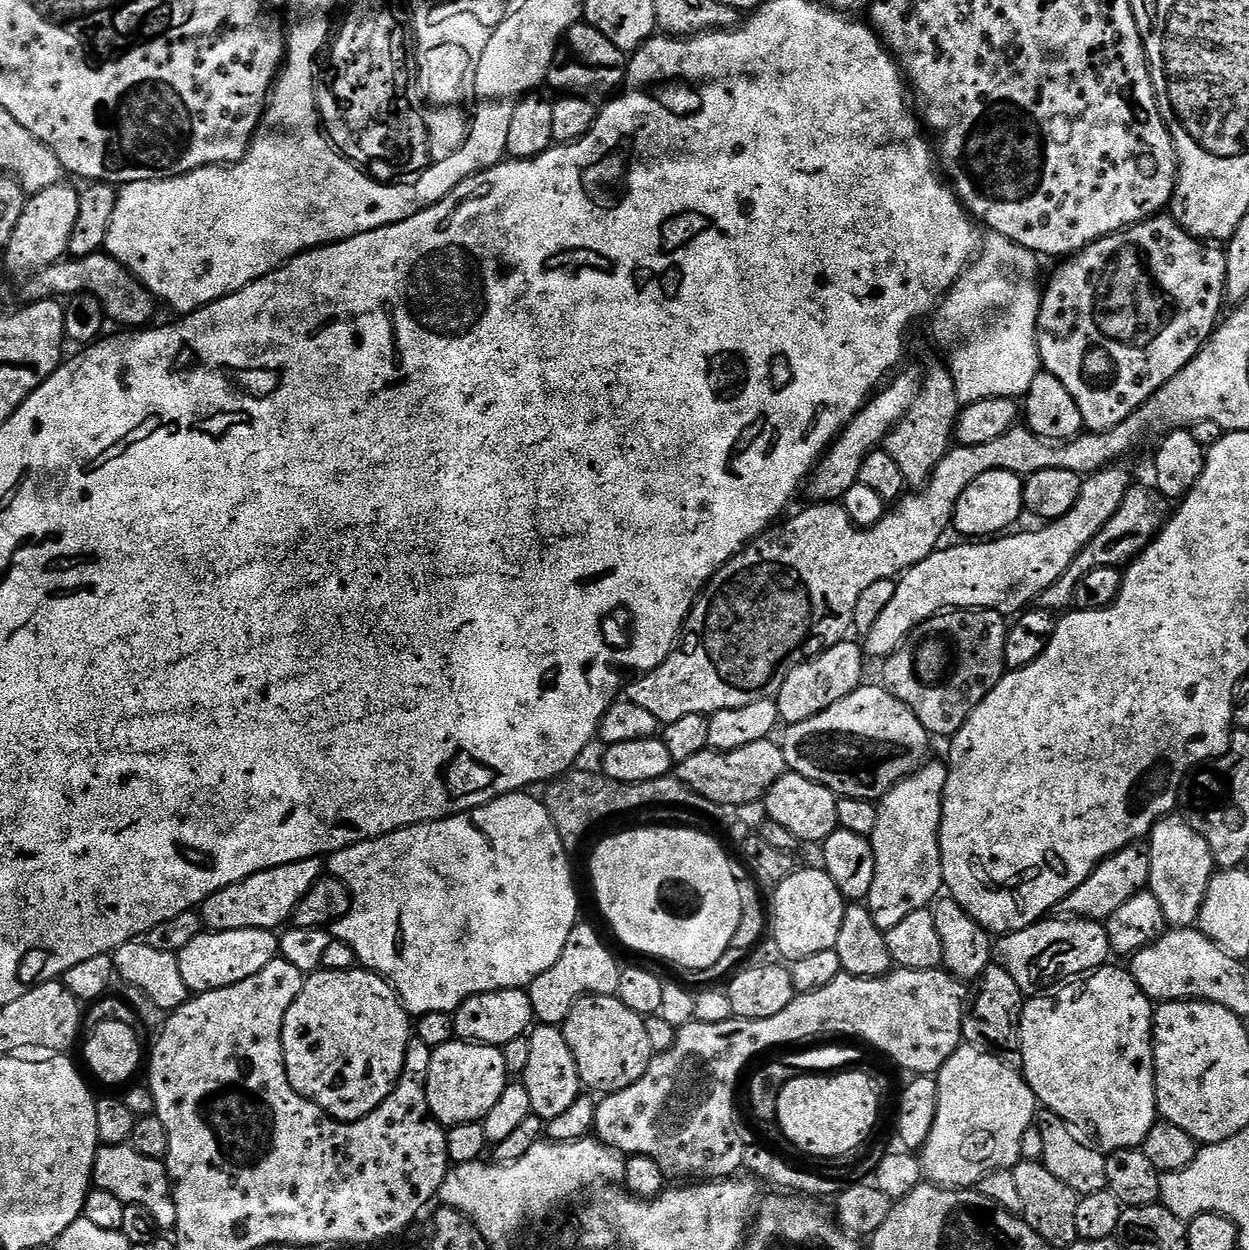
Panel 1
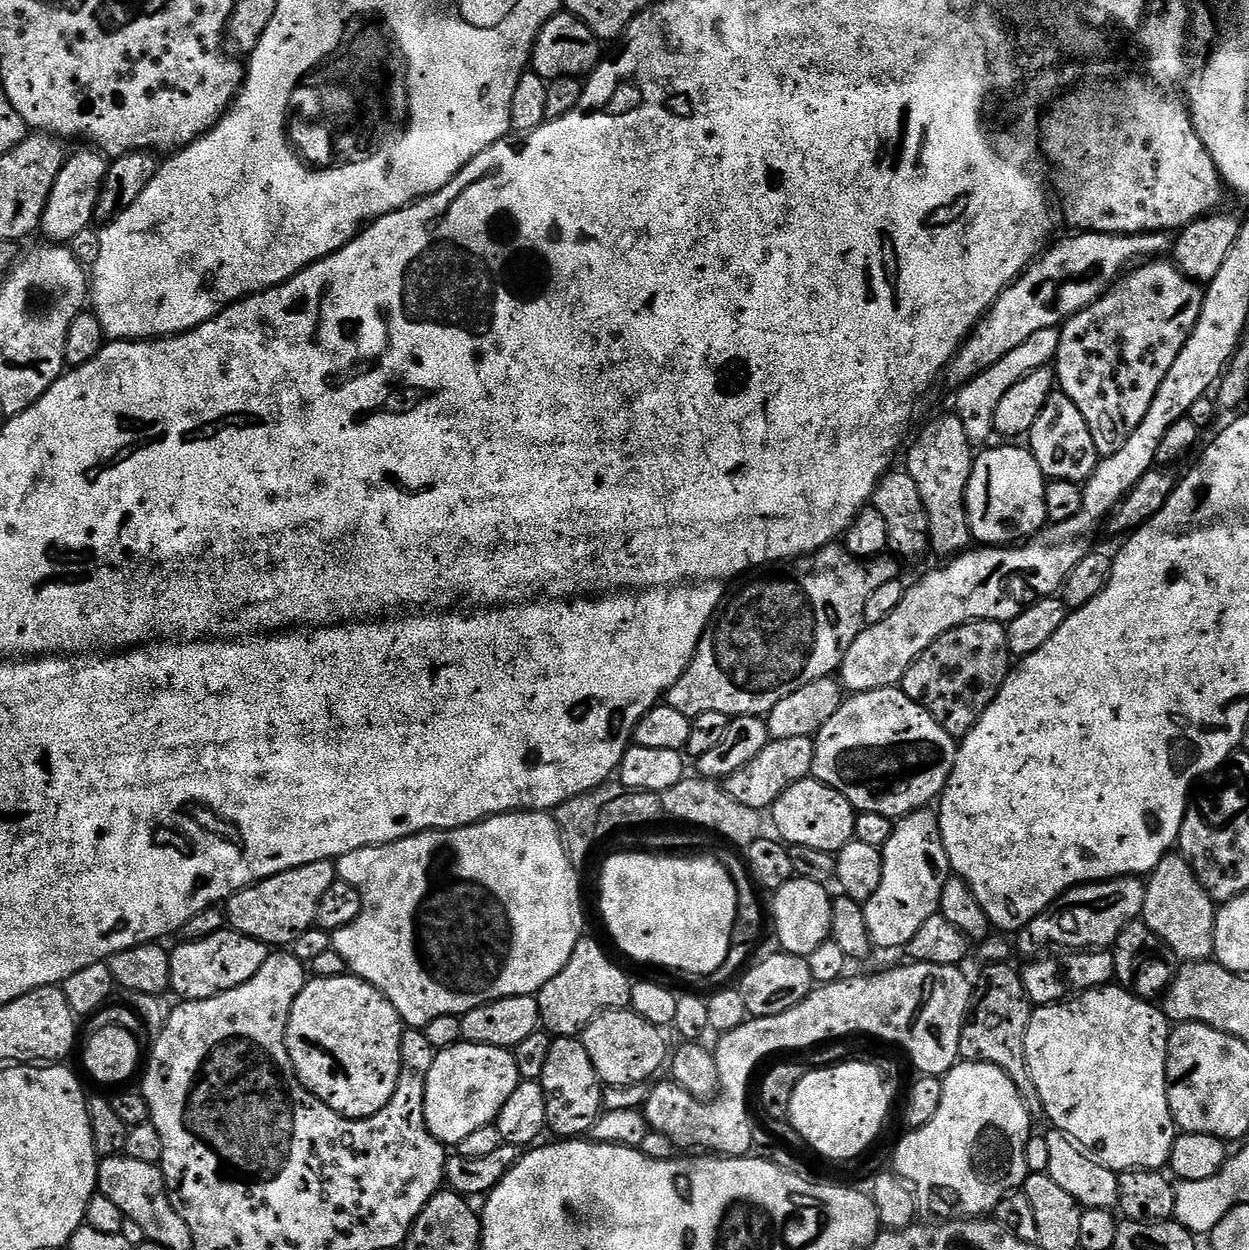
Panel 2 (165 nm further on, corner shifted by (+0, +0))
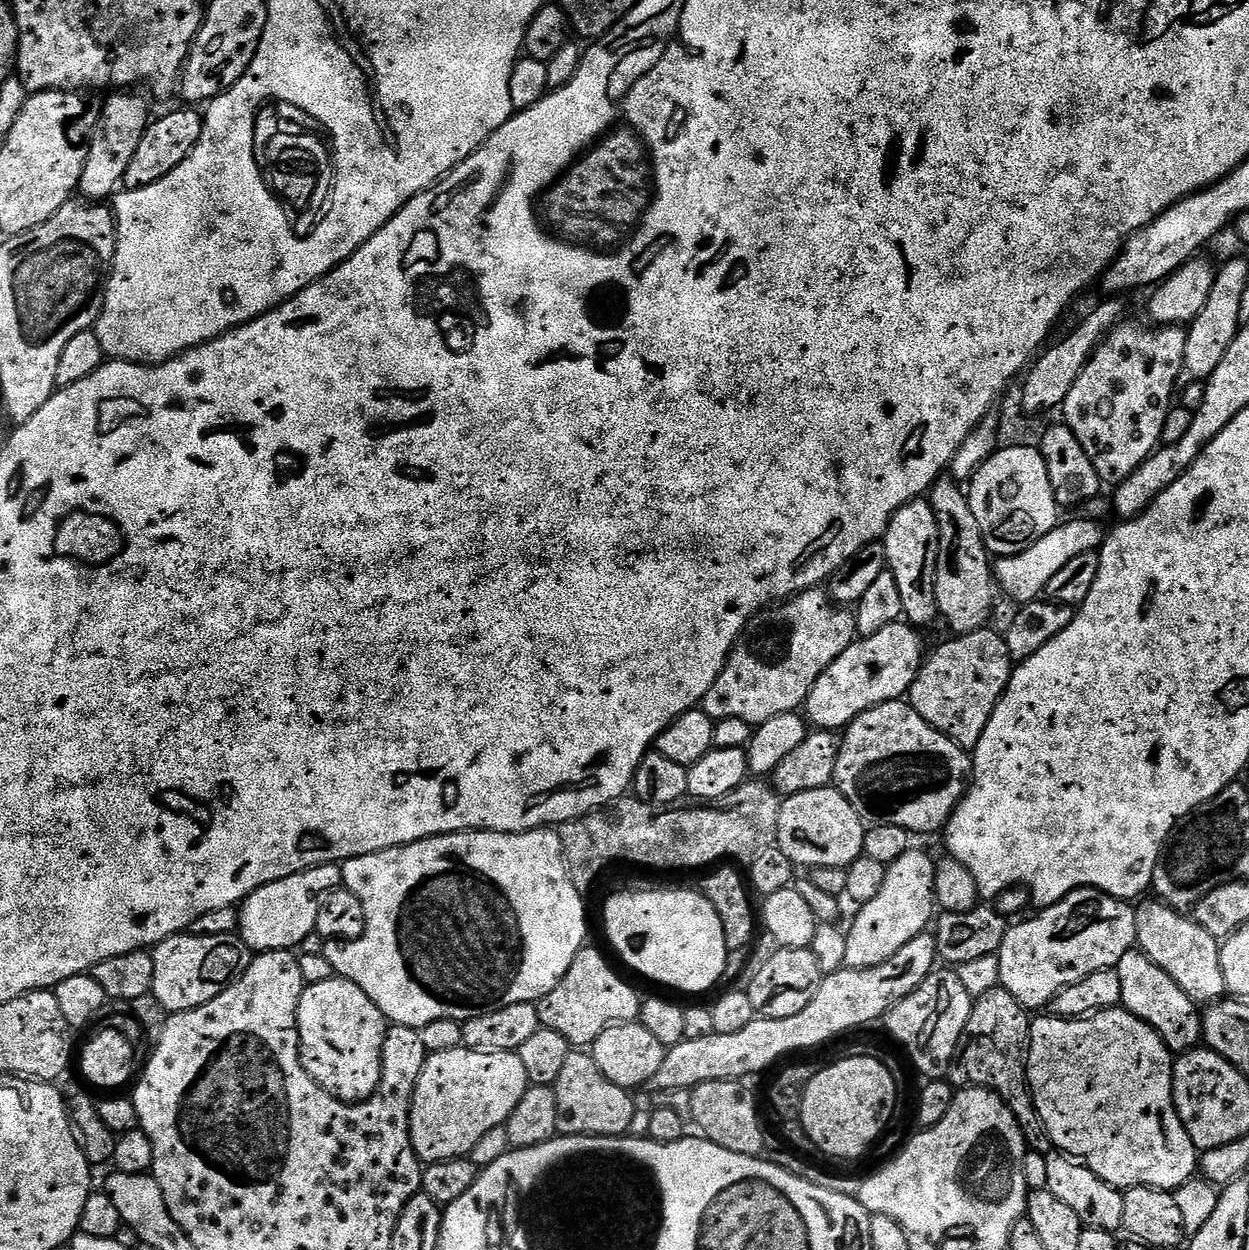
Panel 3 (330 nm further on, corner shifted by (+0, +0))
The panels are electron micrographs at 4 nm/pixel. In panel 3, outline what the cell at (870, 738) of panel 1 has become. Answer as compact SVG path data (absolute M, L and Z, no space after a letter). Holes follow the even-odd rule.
M903 699L891 700L874 706L858 718L854 718L843 729L838 758L832 779L834 786L858 810L865 825L902 826L910 834L936 832L947 828L948 819L968 791L972 775L972 761L969 753L954 743L949 736L943 736L930 726Z

